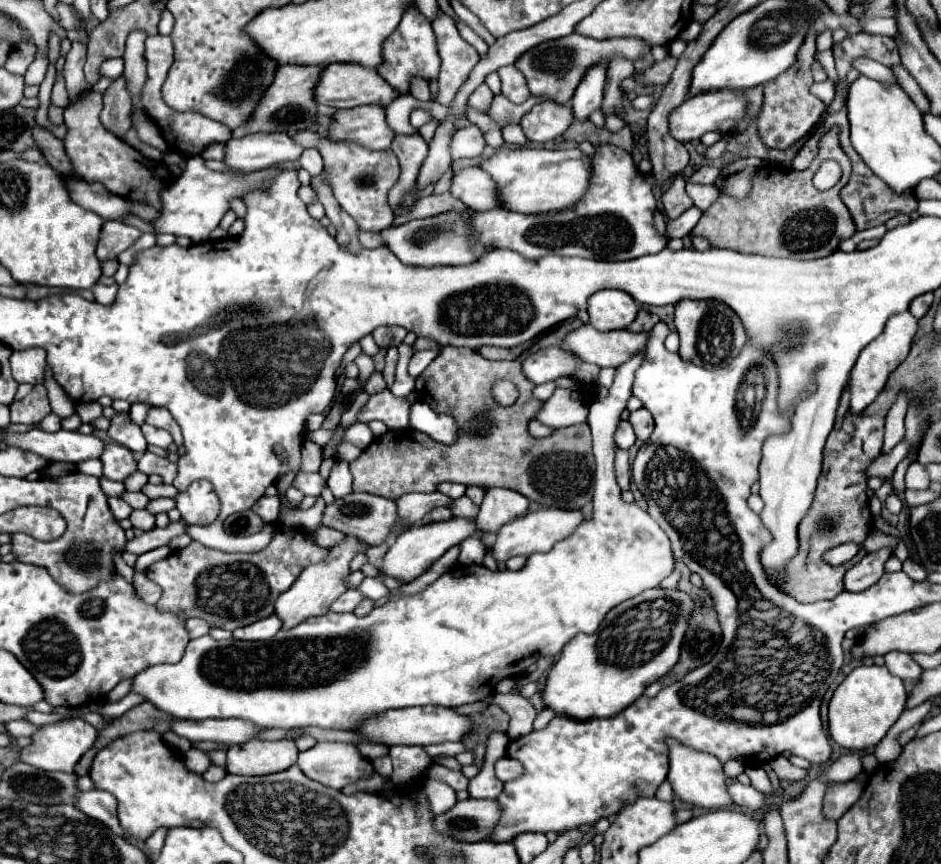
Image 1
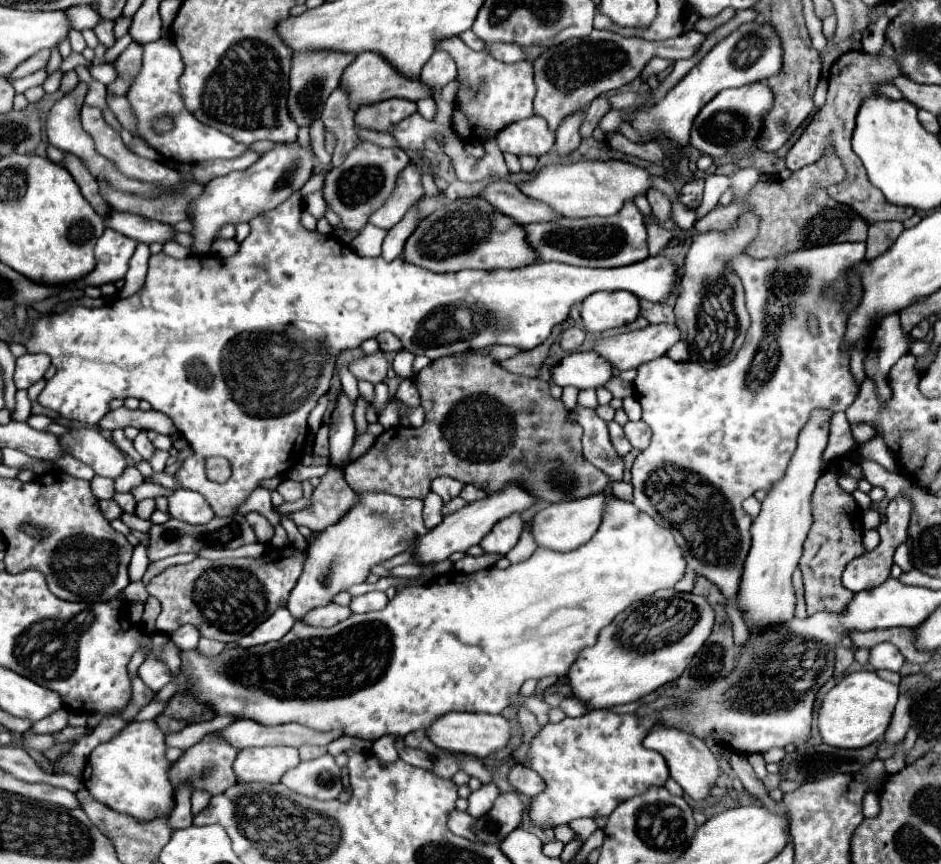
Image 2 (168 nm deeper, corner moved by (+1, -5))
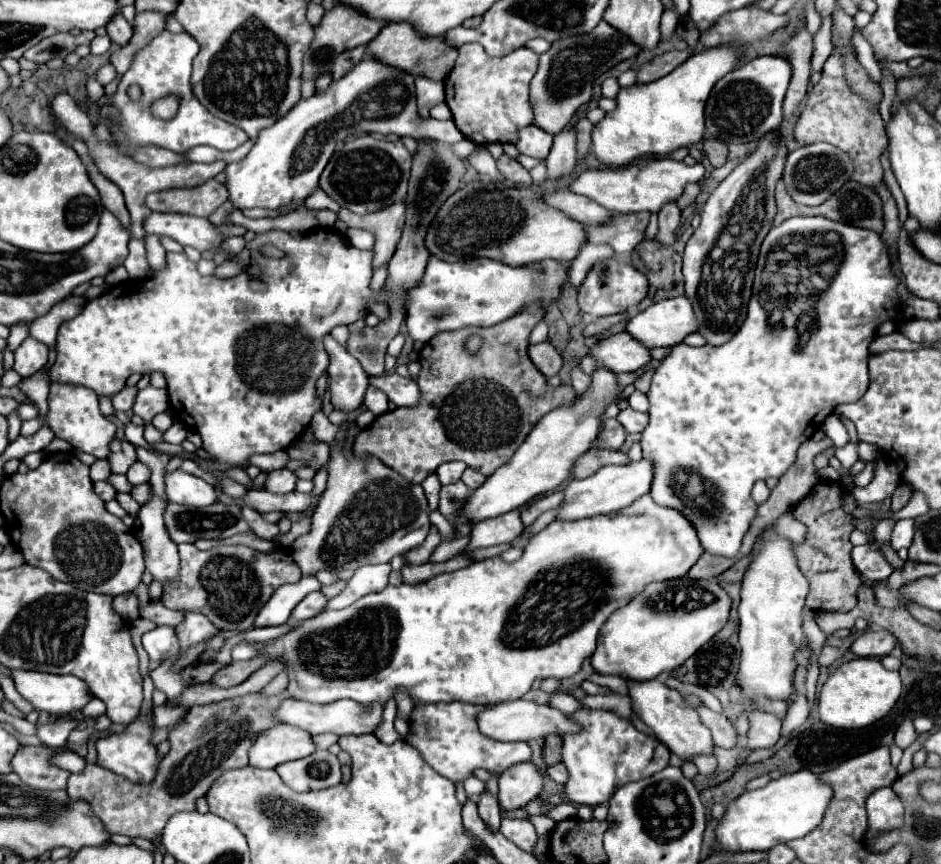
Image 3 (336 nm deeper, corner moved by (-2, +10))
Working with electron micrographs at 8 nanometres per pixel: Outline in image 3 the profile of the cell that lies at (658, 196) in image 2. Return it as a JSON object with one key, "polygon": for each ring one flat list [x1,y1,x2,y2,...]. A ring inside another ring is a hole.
{"polygon":[[666,204,666,208,662,208,662,212,658,214,658,234,656,234,656,242,664,244,664,246,672,246,676,240,676,228,680,224,680,210,676,204]]}

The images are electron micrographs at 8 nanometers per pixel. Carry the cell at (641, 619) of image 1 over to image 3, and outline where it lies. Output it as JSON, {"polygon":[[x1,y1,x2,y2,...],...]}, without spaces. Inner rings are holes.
{"polygon":[[676,578,666,582,654,582,642,594,638,594,630,604,614,612,610,620,606,620,598,636,598,648,592,654,592,668,598,674,628,676,630,680,638,682,656,678,662,672,672,672,724,628,730,616,730,608,732,608,732,598,724,592,724,588,716,580]]}

